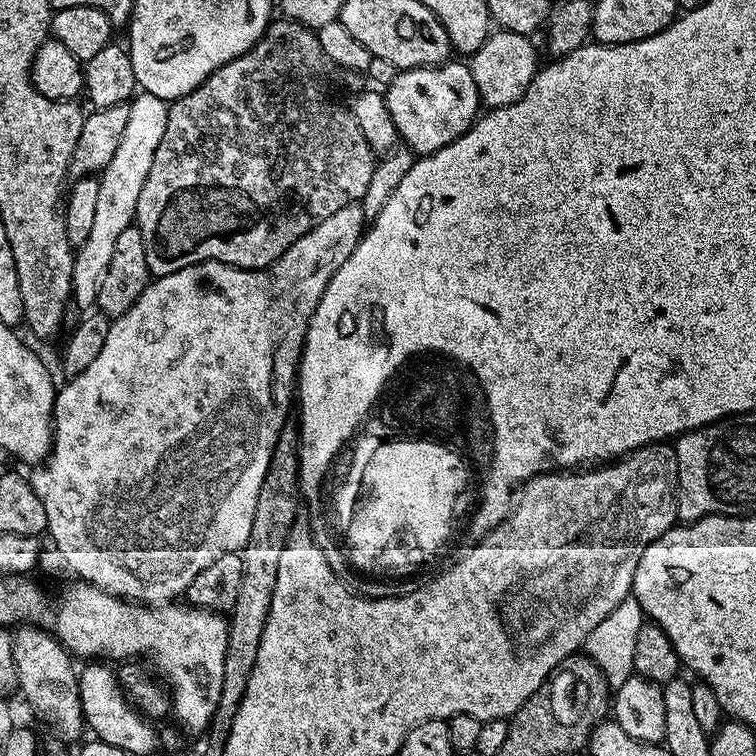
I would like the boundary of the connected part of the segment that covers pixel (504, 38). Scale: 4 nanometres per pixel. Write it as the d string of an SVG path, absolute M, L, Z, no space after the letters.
M496 30L486 38L486 42L482 42L477 52L471 53L470 67L478 86L480 103L485 109L505 108L524 97L538 71L536 48L532 42L532 36Z

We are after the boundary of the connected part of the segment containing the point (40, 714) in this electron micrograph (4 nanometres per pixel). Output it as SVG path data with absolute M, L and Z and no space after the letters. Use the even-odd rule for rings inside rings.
M20 626L11 633L14 666L18 677L18 692L24 695L32 712L48 728L57 732L59 739L79 741L86 725L80 701L80 677L77 665L67 648L60 645L53 633L39 626Z

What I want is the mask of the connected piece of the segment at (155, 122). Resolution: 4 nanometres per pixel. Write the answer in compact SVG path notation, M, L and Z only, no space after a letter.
M141 91L133 95L128 104L130 119L126 121L122 142L118 142L114 158L110 158L103 172L99 173L100 189L98 210L94 210L94 227L90 229L90 238L86 238L86 242L75 249L72 261L71 299L78 307L84 308L83 310L91 309L95 305L100 283L106 274L106 266L110 266L110 258L114 255L116 239L122 235L122 230L133 227L138 194L142 194L146 174L150 174L154 150L158 150L158 142L162 142L162 134L166 134L168 106L169 101L149 92Z

